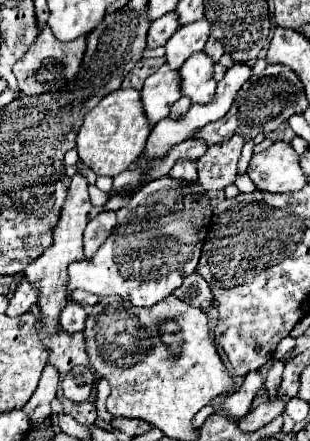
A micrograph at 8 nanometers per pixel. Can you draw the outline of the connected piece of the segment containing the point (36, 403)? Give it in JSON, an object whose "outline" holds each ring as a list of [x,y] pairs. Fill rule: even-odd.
{"outline":[[[45,366],[43,374],[39,378],[39,386],[37,386],[35,394],[31,396],[31,400],[23,408],[33,424],[43,422],[51,414],[51,400],[57,394],[59,380],[61,380],[59,370],[55,366]]]}

